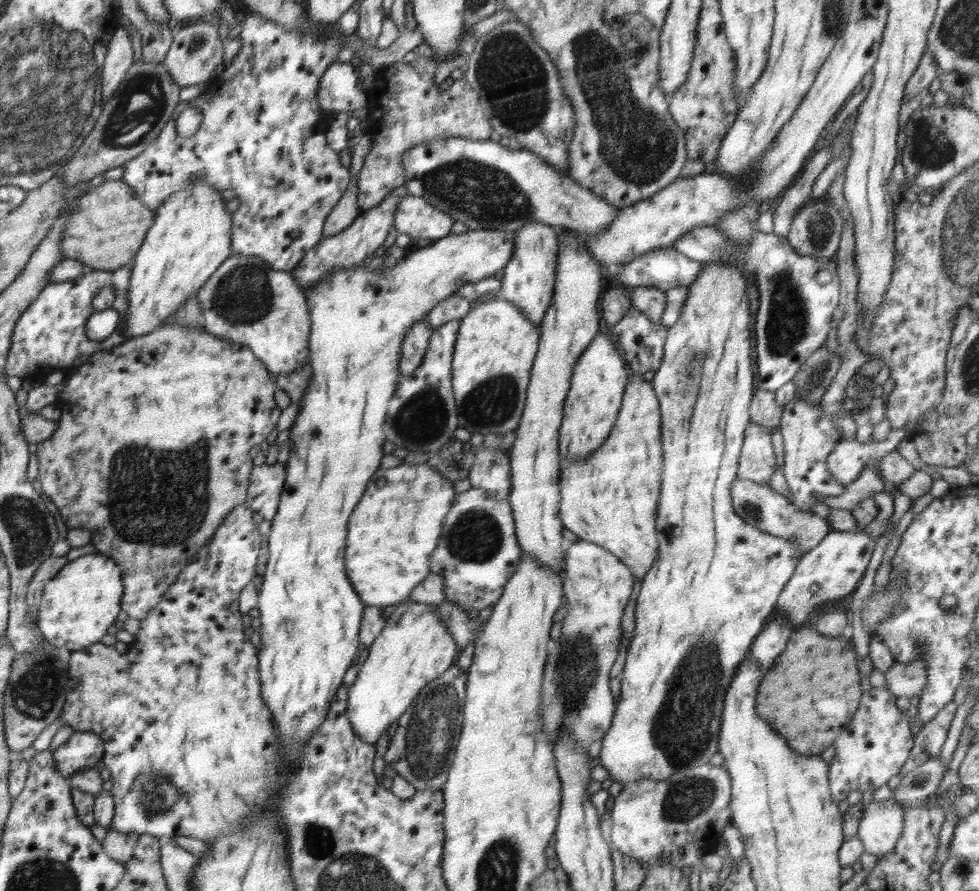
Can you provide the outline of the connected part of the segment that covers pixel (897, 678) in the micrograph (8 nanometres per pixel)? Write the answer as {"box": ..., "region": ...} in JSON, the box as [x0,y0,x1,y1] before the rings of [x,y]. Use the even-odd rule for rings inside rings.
{"box":[884,660,926,698],"region":[[[922,660],[916,662],[894,663],[884,678],[886,687],[892,691],[892,694],[912,698],[918,696],[926,687],[926,664]]]}

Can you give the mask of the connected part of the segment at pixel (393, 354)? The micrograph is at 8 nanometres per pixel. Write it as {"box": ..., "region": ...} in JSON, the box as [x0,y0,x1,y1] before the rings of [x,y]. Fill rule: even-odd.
{"box":[257,230,514,767],"region":[[[468,230],[460,234],[450,234],[439,238],[430,245],[420,248],[408,256],[405,259],[398,261],[394,267],[384,267],[384,269],[378,269],[379,265],[372,260],[366,263],[362,263],[358,266],[348,267],[340,271],[334,271],[330,277],[318,281],[314,287],[310,287],[305,292],[308,310],[310,312],[310,322],[312,326],[310,329],[310,338],[308,344],[308,350],[310,350],[309,364],[312,366],[312,379],[310,379],[310,385],[306,389],[306,393],[302,395],[302,399],[299,400],[300,413],[296,415],[294,424],[290,428],[291,439],[291,451],[288,448],[288,462],[285,466],[285,480],[283,485],[283,492],[279,499],[276,511],[276,515],[272,522],[272,528],[270,528],[268,544],[268,562],[266,565],[266,571],[264,572],[264,578],[262,580],[262,588],[258,592],[257,609],[260,612],[261,620],[261,645],[258,651],[258,673],[260,673],[260,697],[264,699],[266,707],[272,711],[272,719],[274,719],[274,725],[280,732],[282,738],[282,751],[286,751],[286,767],[292,767],[294,759],[298,759],[302,747],[312,739],[313,733],[322,725],[324,719],[326,719],[326,713],[328,713],[328,707],[336,695],[336,691],[343,683],[344,675],[350,666],[352,666],[360,652],[358,646],[360,641],[358,638],[358,631],[362,622],[364,604],[361,601],[359,595],[352,588],[348,575],[346,574],[346,568],[344,568],[344,548],[346,548],[346,536],[348,536],[348,530],[346,530],[346,524],[348,524],[348,518],[350,514],[354,512],[356,504],[360,502],[372,474],[380,468],[380,462],[384,458],[384,452],[382,452],[382,446],[386,442],[386,435],[382,432],[382,426],[384,426],[384,420],[386,420],[386,410],[388,410],[388,402],[392,400],[392,396],[396,394],[396,386],[398,386],[398,378],[400,378],[400,358],[402,358],[402,342],[404,342],[404,336],[406,336],[408,330],[412,328],[412,324],[416,324],[420,318],[427,318],[427,314],[445,298],[448,298],[454,294],[458,294],[460,286],[464,286],[469,282],[475,283],[479,280],[493,277],[498,270],[502,270],[510,258],[512,257],[514,249],[514,231],[504,230]]]}

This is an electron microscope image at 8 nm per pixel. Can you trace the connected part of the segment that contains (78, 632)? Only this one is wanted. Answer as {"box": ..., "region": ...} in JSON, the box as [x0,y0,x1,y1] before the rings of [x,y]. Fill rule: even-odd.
{"box":[36,552,124,651],"region":[[[95,552],[80,556],[68,562],[48,586],[41,599],[36,624],[41,637],[55,647],[66,647],[70,651],[80,651],[90,648],[100,638],[106,636],[108,628],[114,624],[118,612],[120,612],[120,602],[123,602],[124,583],[122,583],[122,567],[116,563],[115,559]]]}

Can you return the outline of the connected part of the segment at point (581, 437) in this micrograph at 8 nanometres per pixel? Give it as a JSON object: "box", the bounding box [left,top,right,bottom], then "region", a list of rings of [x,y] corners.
{"box":[558,331,628,459],"region":[[[598,331],[574,365],[570,388],[564,401],[564,414],[559,428],[558,452],[562,459],[585,459],[591,456],[612,431],[626,388],[628,367],[620,357],[610,336]]]}

